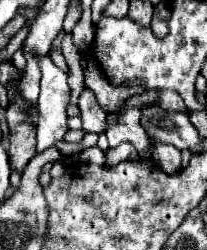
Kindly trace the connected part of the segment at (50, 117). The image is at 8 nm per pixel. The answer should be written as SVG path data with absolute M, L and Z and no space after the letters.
M38 56L38 66L42 72L42 80L40 80L40 96L38 96L40 116L36 118L36 124L38 124L36 126L36 152L42 152L42 150L54 146L58 140L62 140L64 134L68 132L66 106L70 100L70 88L67 83L67 74L52 64L50 56Z

